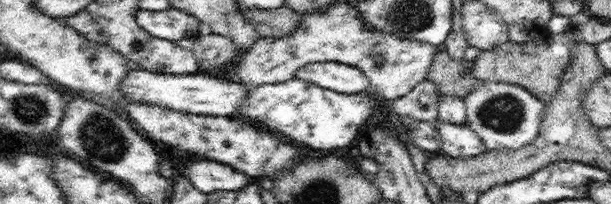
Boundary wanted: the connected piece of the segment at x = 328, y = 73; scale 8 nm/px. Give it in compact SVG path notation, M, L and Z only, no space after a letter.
M337 62L307 64L305 68L295 72L295 78L337 93L361 93L371 87L369 79L360 69Z

